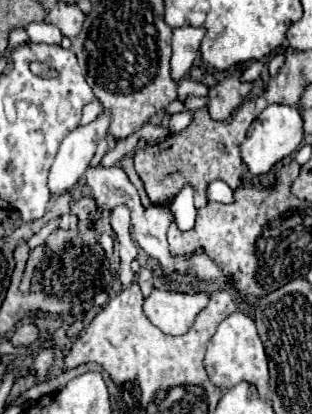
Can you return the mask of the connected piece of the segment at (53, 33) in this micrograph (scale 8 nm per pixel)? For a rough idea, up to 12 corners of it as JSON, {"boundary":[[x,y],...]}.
{"boundary":[[48,23],[26,29],[32,43],[60,45],[62,33]]}

